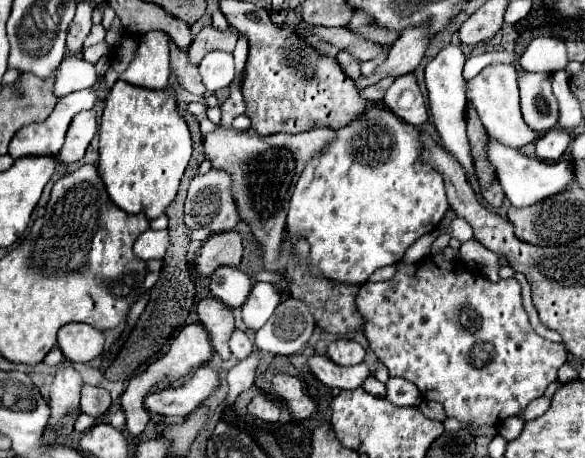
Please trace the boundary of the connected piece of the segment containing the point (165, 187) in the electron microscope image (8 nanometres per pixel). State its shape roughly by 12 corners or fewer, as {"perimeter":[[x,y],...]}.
{"perimeter":[[118,81],[98,171],[156,219],[192,157],[176,91]]}

